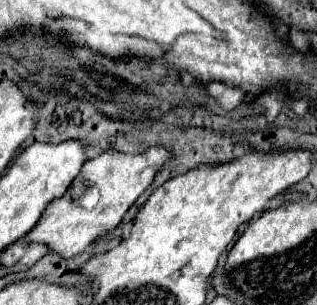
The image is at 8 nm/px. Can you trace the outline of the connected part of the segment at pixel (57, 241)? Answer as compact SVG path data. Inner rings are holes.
M149 147L141 155L111 151L87 159L77 179L73 179L69 191L61 199L53 199L53 203L49 203L45 215L41 215L33 231L25 235L25 241L41 243L63 259L75 257L121 223L127 209L153 183L153 177L169 157L171 153L167 149Z

